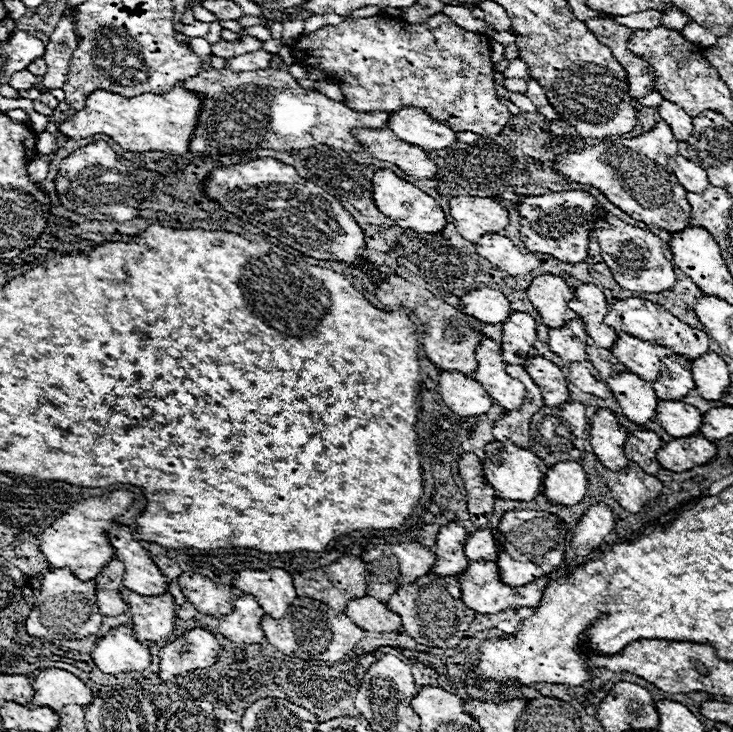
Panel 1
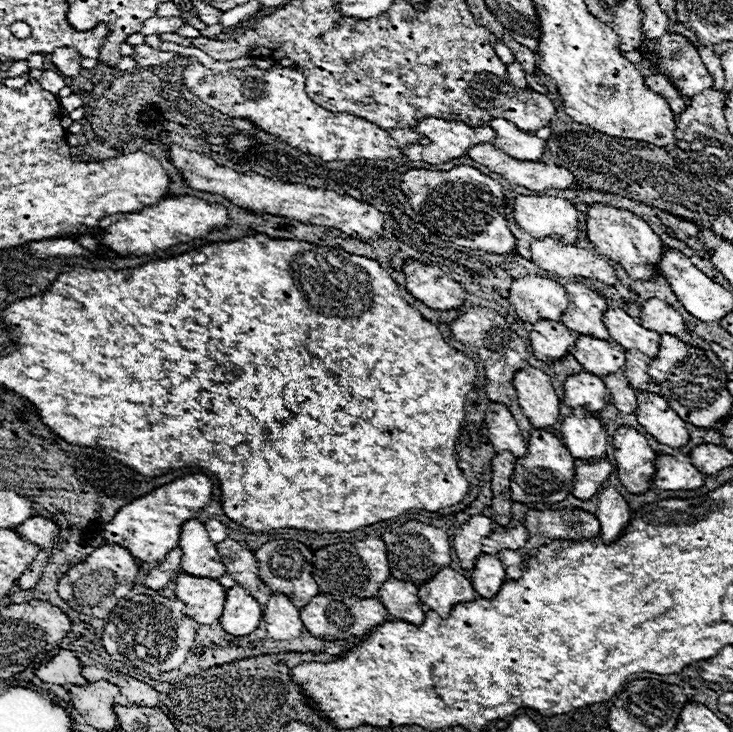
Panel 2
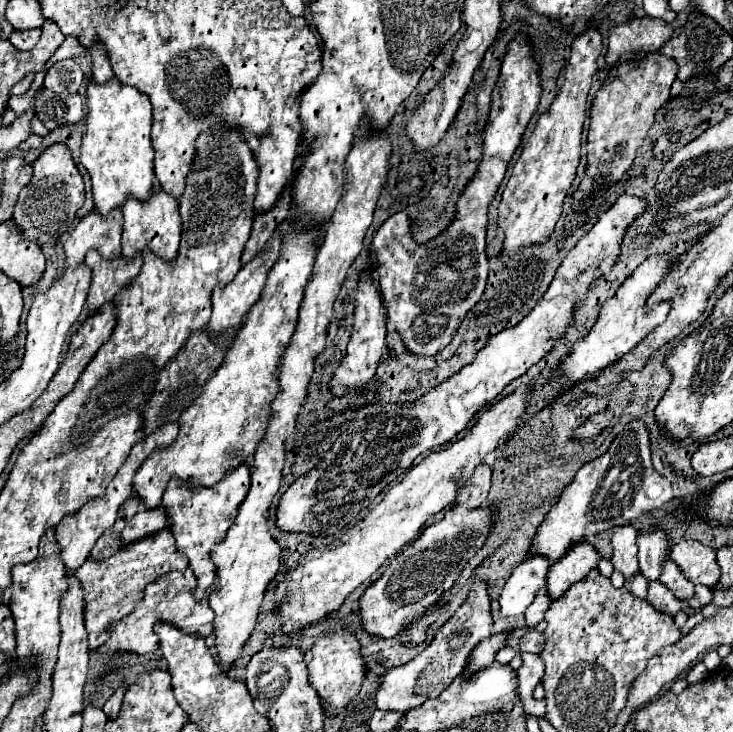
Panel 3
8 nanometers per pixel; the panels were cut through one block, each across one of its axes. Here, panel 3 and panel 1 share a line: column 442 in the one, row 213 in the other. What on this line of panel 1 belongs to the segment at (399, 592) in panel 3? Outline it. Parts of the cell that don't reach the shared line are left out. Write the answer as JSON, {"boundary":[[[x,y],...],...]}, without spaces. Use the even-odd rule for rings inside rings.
{"boundary":[[[582,190],[550,192],[546,196],[524,196],[518,200],[516,194],[500,192],[498,200],[510,200],[520,214],[520,240],[532,254],[548,254],[566,264],[582,262],[588,256],[588,232],[598,220],[596,200]]]}

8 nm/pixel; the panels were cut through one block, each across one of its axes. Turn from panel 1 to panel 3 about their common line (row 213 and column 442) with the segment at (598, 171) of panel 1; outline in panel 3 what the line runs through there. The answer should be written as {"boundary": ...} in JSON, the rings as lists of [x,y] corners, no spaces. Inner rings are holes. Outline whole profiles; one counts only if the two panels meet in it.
{"boundary":[[[474,580],[464,604],[454,612],[454,616],[444,626],[438,628],[434,640],[416,658],[412,658],[402,666],[390,668],[384,674],[384,680],[376,692],[376,706],[380,710],[408,712],[426,702],[428,698],[438,696],[464,670],[472,650],[492,634],[492,628],[494,620],[486,582]]]}

